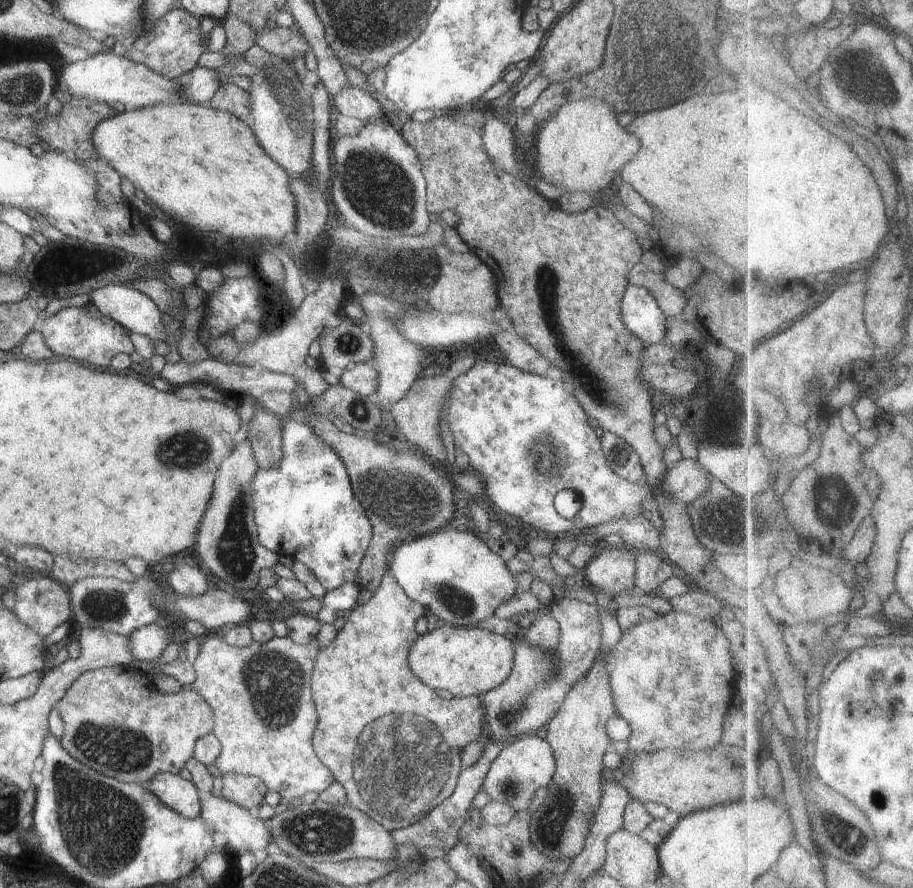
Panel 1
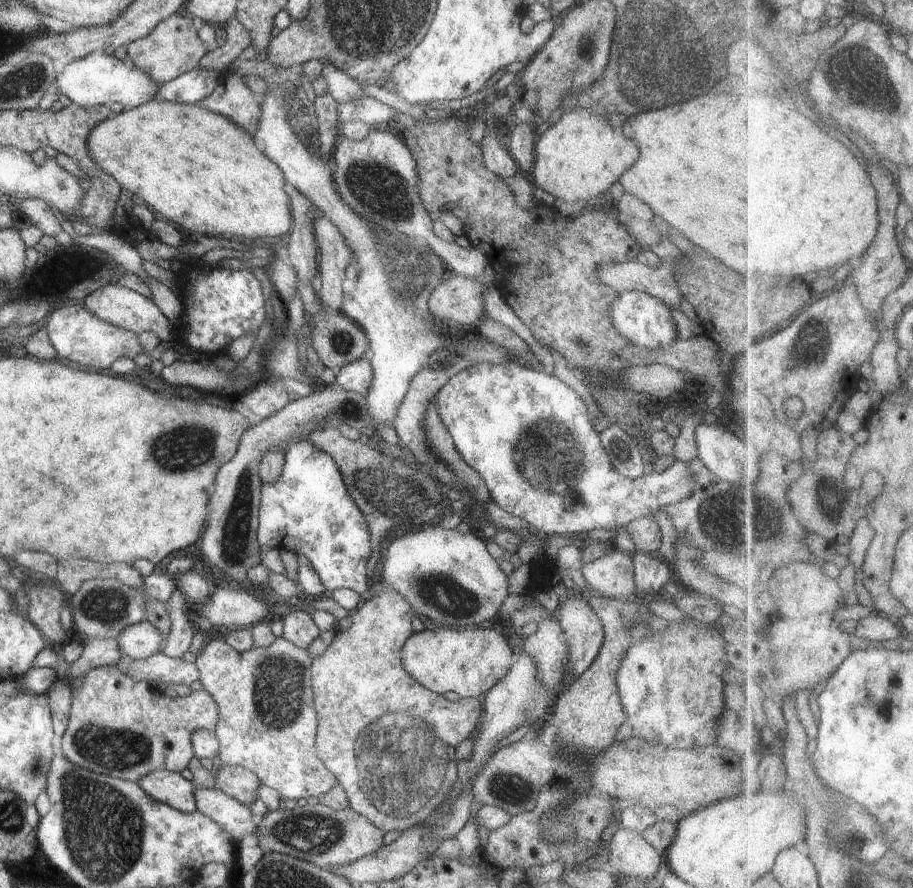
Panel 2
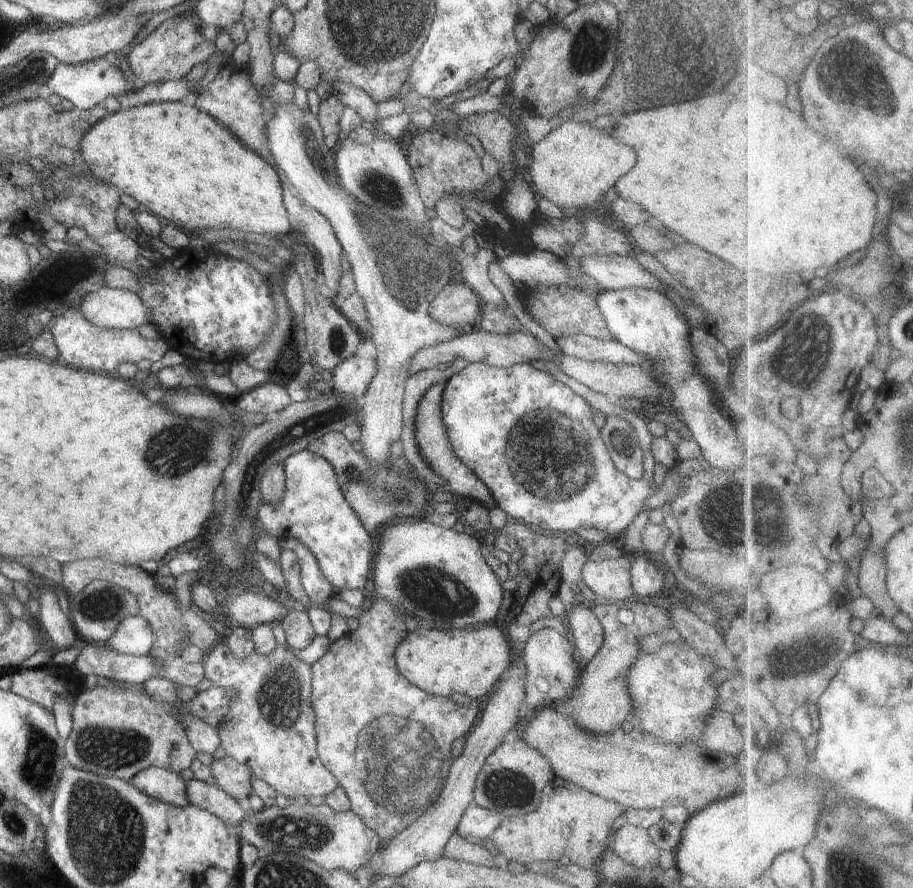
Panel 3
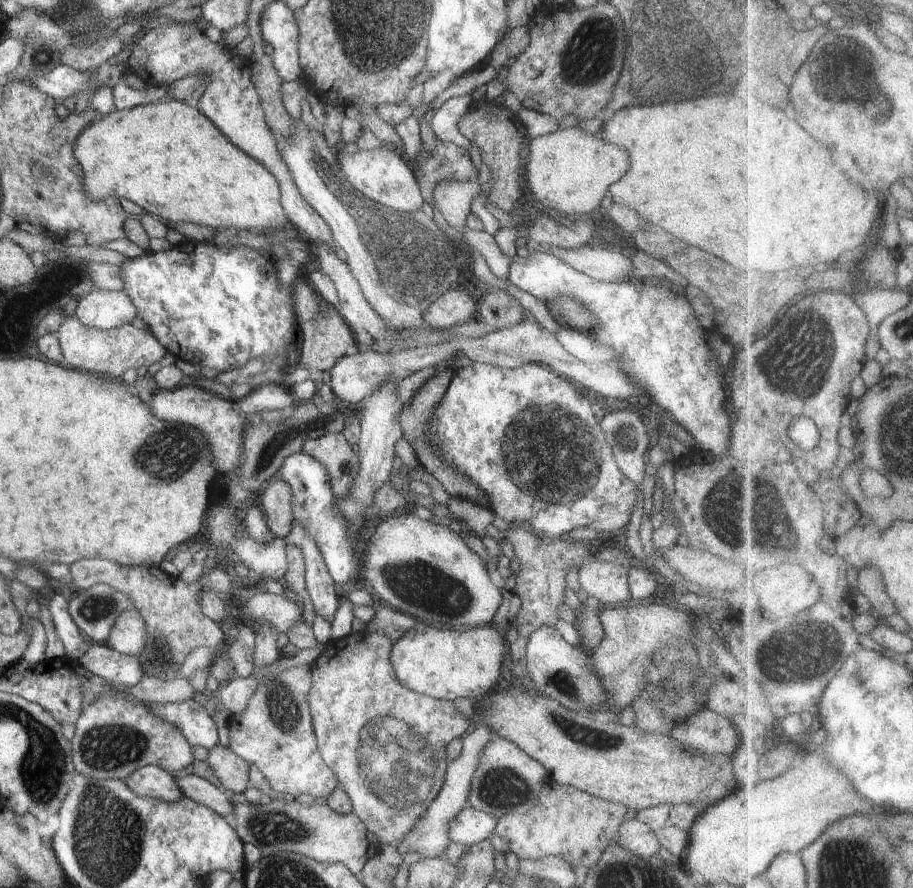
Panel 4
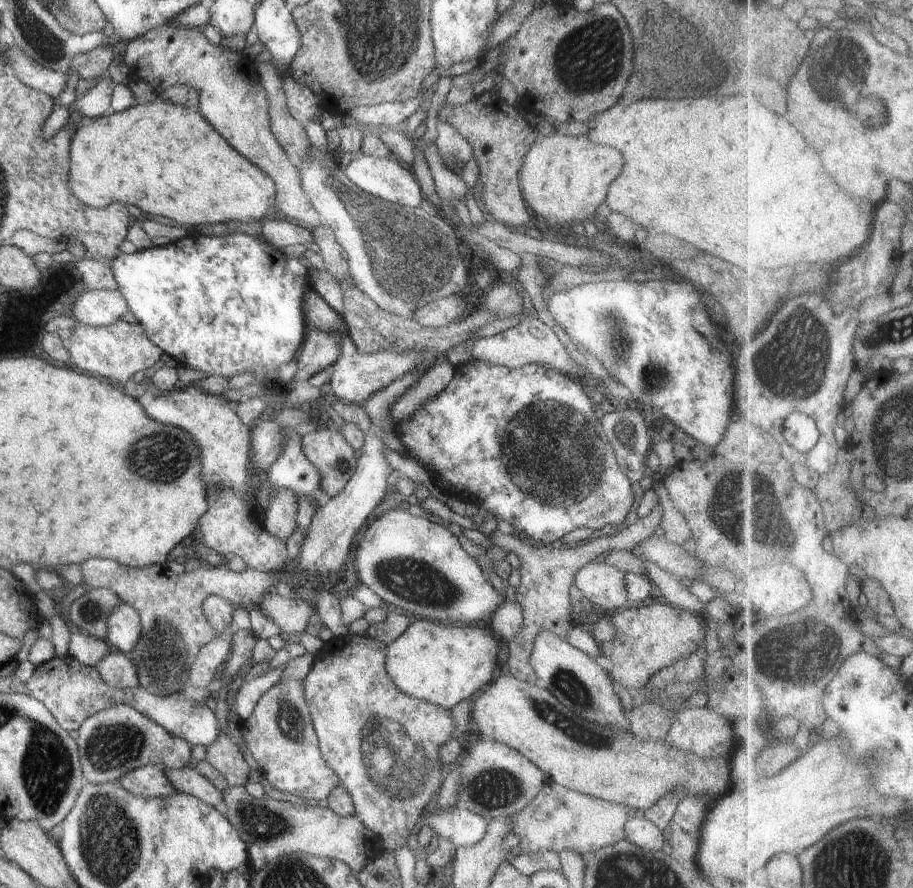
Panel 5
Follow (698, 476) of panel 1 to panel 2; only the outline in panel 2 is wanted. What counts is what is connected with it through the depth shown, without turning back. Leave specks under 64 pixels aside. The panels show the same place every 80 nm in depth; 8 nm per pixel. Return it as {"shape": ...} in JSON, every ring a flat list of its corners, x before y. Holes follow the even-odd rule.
{"shape":[[512,360,499,365,486,362,474,362,470,364,468,368,457,372,448,380,435,396,435,402,442,422,446,425,453,438,453,443,458,454,468,466,471,466,481,476,481,479,488,487,491,500,498,504,500,508,506,510,508,514,526,520,530,526,534,526,536,530,546,532,549,536,553,534,570,534,571,532,574,532,575,536,577,533,584,536,595,528,605,528,616,534,616,531,622,529,633,520,651,516,656,510,665,509,668,505,686,500,692,494,695,485,695,476,688,470,687,463,675,460,672,466,663,472,657,473,656,471,649,470,644,476,637,479,629,479,621,472,618,472,609,461,608,453,601,443,599,433,594,431,592,417,588,412,586,403,580,398,581,396,574,389,568,387,558,377,545,373,538,368,524,366,521,362]]}

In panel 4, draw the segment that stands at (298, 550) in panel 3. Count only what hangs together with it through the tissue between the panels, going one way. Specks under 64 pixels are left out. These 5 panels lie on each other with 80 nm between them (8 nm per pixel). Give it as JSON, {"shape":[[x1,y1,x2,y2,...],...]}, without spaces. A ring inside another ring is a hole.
{"shape":[[293,524,290,534,284,536,284,544,286,546,294,544,294,548,302,552,305,564,305,586,311,604,320,618,332,623,341,599,336,595,335,582,328,574,322,554,314,544,312,536,306,532,304,526]]}

